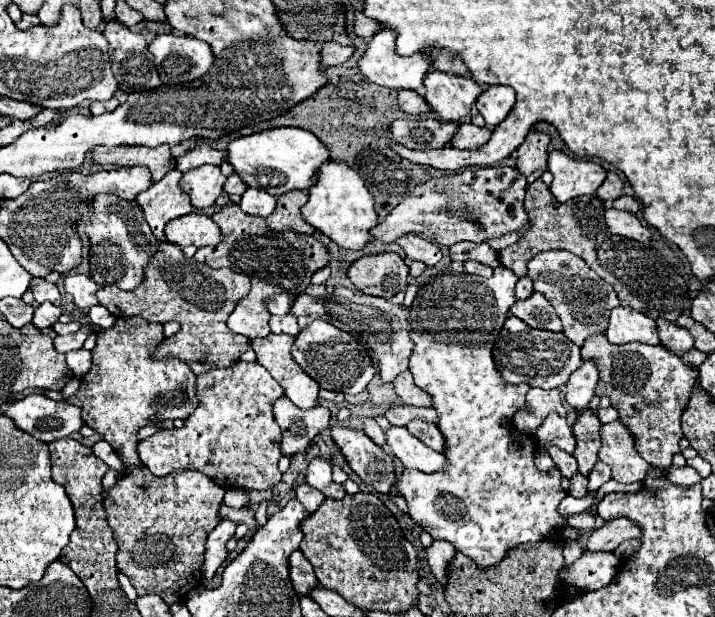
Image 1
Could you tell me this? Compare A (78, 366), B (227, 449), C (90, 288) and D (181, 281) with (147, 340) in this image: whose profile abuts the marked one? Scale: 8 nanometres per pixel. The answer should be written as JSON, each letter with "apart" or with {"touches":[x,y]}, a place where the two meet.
{"A":{"touches":[90,365]},"B":{"touches":[196,396]},"C":"apart","D":{"touches":[166,357]}}

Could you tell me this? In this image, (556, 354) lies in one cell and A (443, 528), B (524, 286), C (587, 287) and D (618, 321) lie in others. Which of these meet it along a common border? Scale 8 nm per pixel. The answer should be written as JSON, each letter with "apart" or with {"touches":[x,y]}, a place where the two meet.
{"A":{"touches":[495,362]},"B":"apart","C":{"touches":[570,339]},"D":"apart"}

